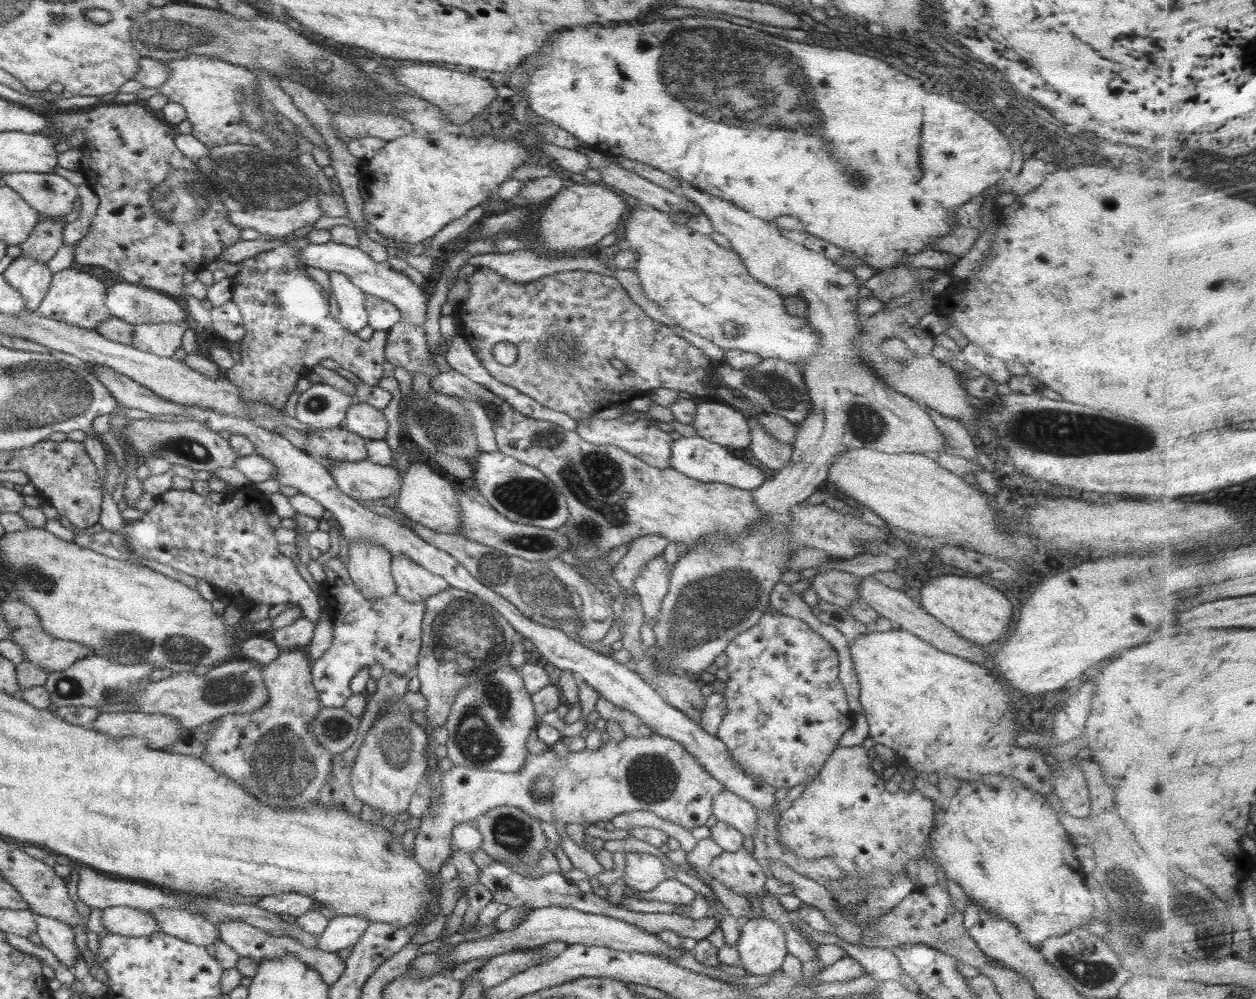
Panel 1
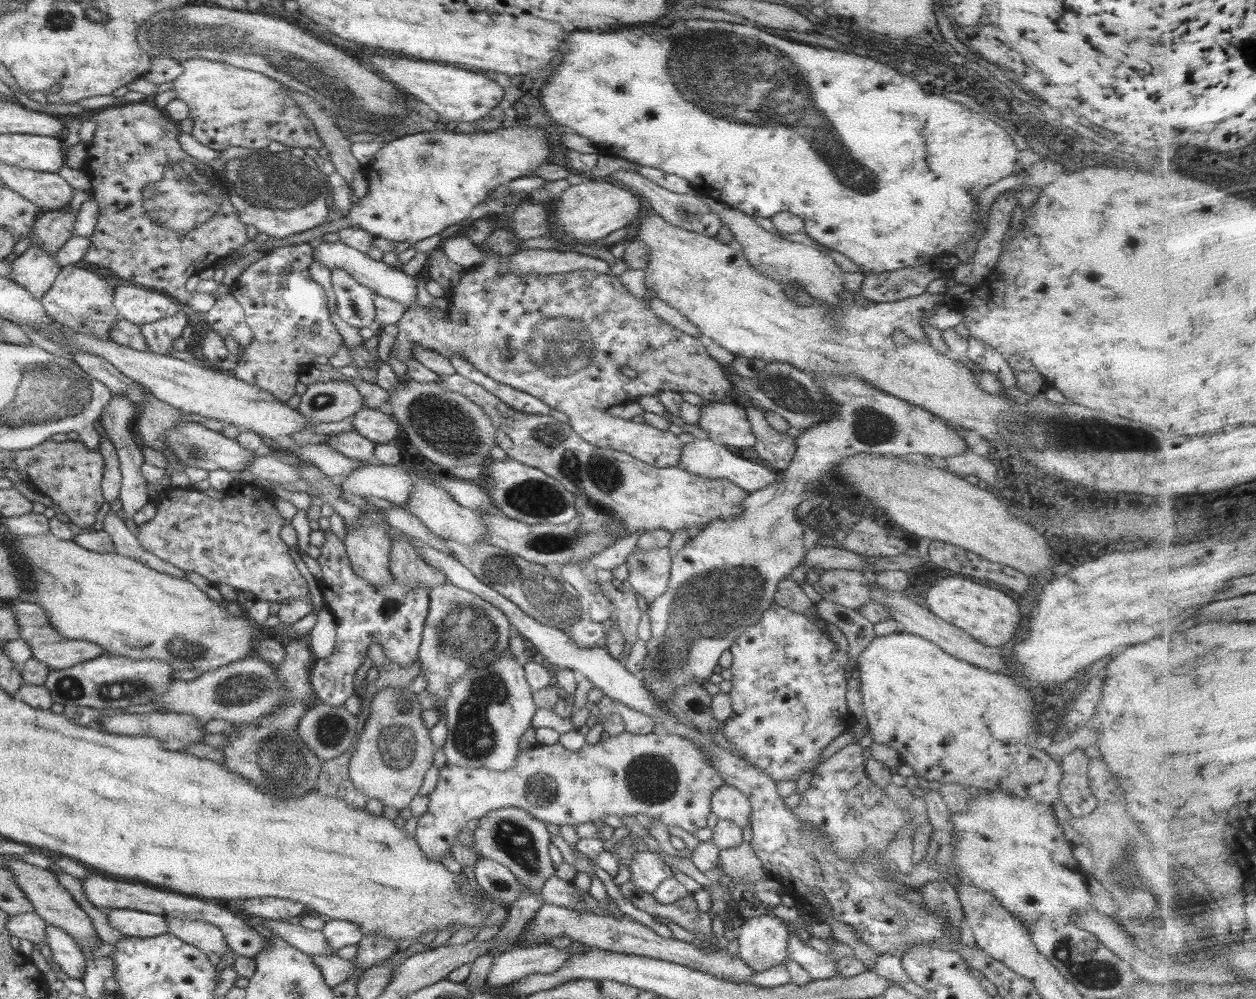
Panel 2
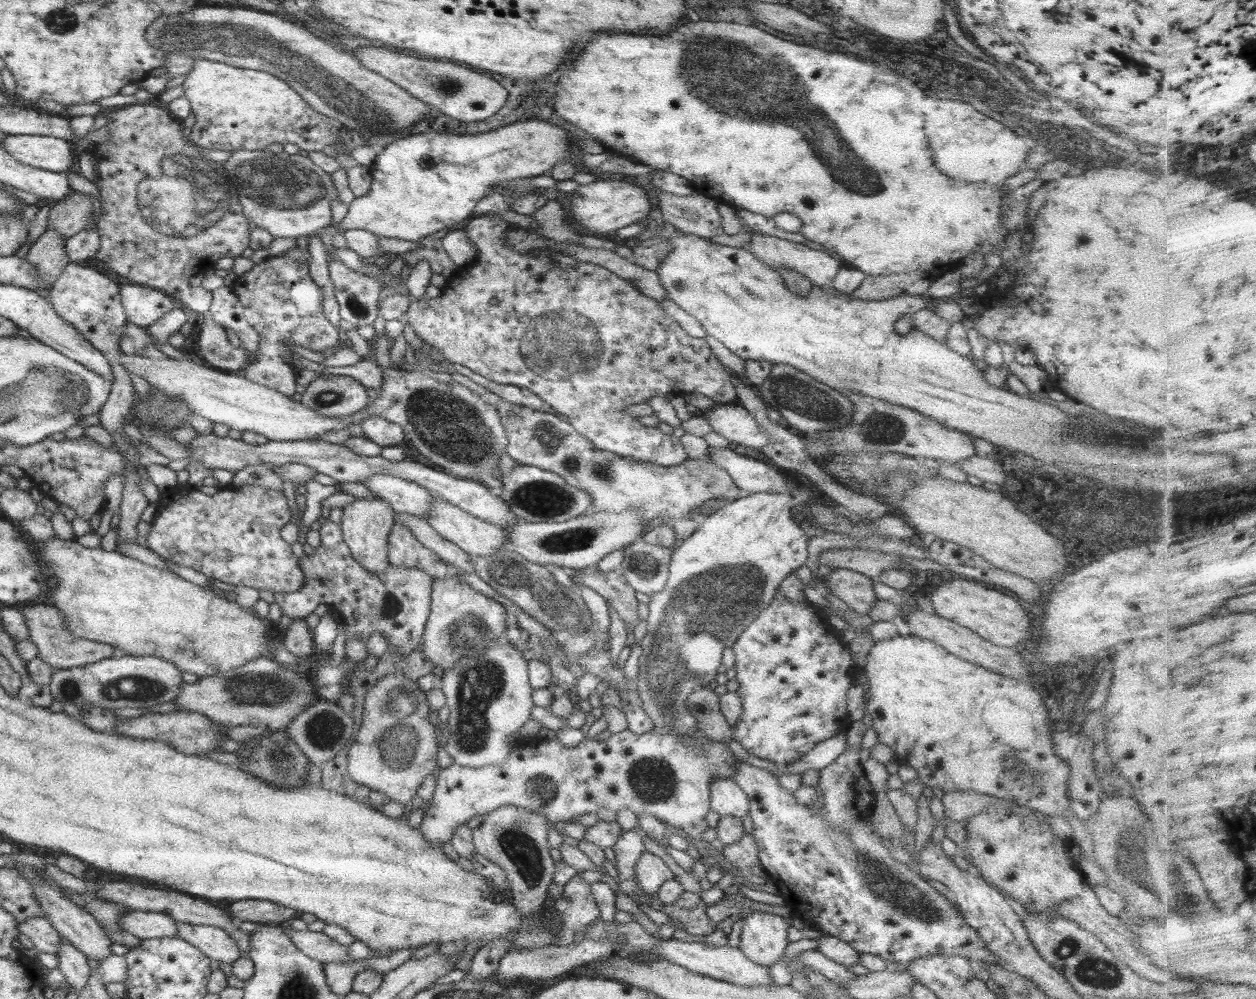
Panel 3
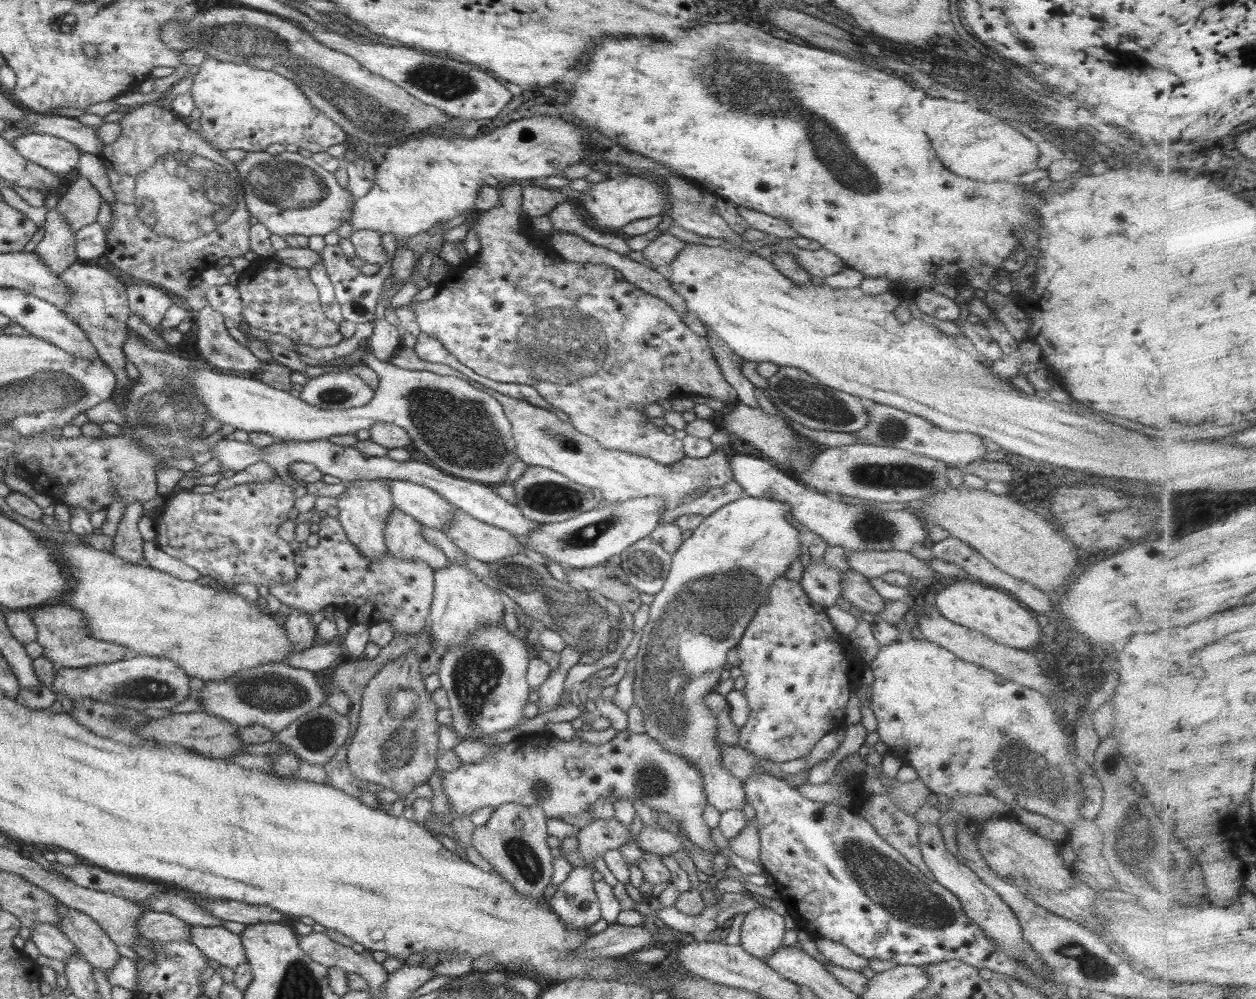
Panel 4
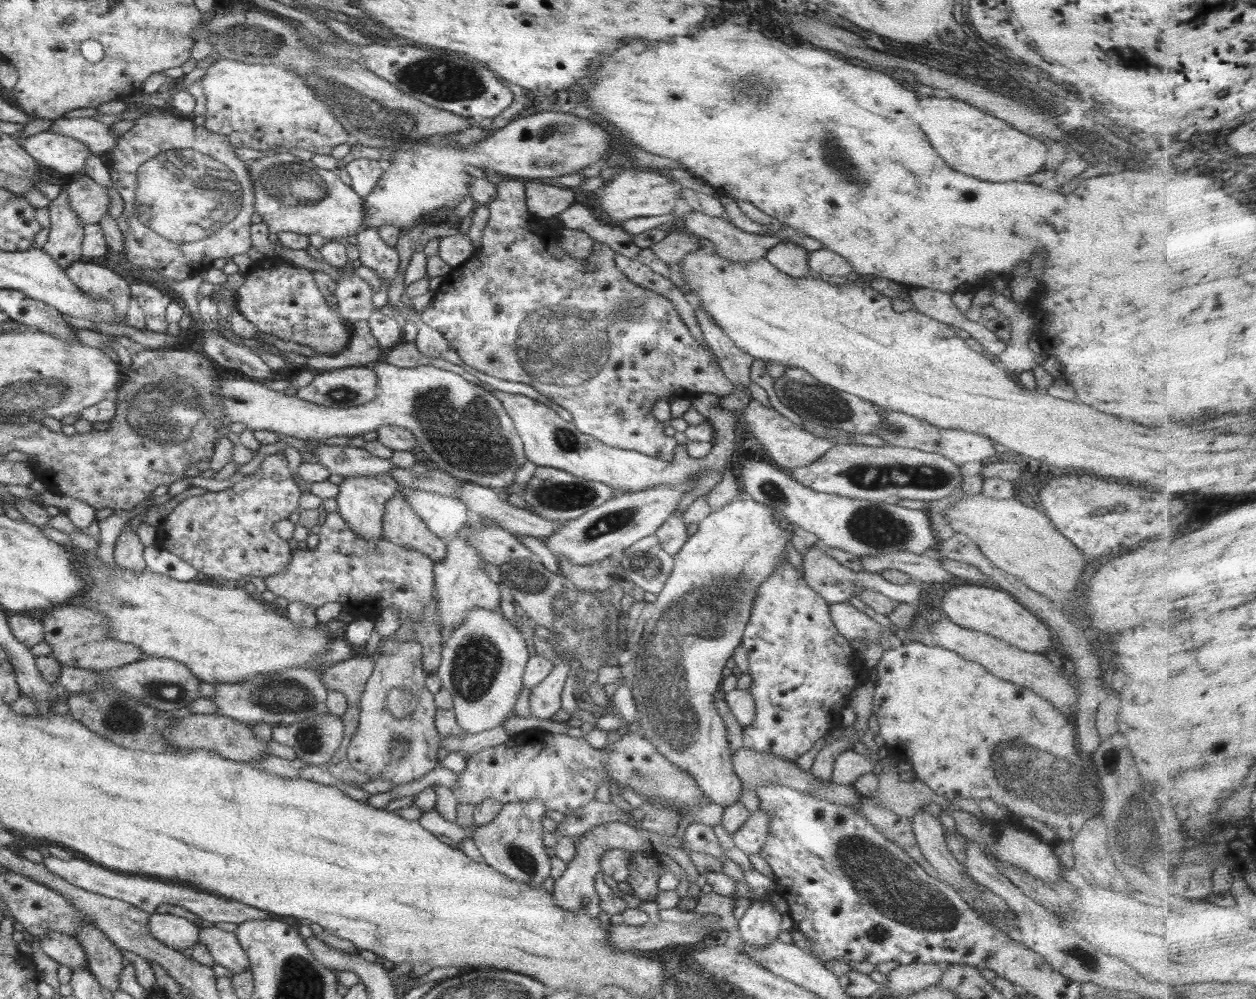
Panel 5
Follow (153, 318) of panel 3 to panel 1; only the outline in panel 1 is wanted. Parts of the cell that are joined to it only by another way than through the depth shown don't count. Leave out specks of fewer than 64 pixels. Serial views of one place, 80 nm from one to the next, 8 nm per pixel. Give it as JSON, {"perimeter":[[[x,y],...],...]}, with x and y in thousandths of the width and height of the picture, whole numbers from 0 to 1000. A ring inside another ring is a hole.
{"perimeter":[[[97,280],[85,282],[84,304],[88,314],[104,325],[152,323],[152,318],[136,296]]]}

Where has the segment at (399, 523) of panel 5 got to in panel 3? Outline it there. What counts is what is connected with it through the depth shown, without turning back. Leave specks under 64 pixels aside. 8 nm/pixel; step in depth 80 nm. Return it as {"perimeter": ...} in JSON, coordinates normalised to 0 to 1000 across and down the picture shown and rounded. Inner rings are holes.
{"perimeter":[[[314,524],[311,530],[308,554],[311,566],[337,571],[345,581],[361,576],[359,569],[320,525]]]}

